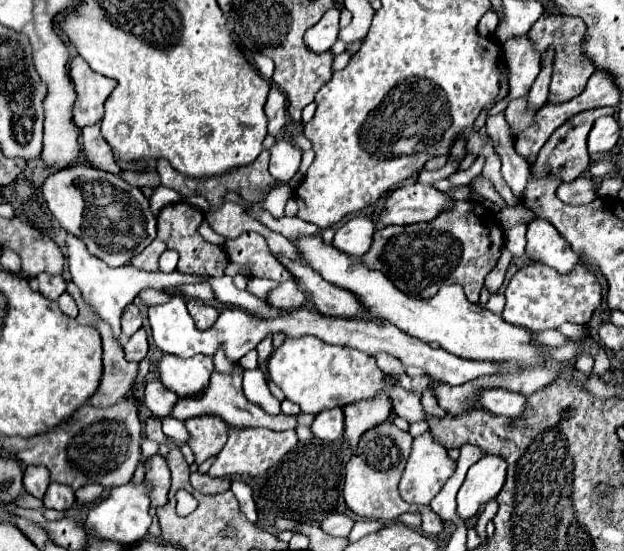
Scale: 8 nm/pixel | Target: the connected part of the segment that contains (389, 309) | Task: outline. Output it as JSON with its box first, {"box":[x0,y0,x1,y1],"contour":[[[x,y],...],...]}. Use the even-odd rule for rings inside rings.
{"box":[294,235,546,367],"contour":[[[302,235],[294,241],[300,257],[308,267],[318,271],[328,283],[336,287],[346,287],[358,297],[364,311],[384,323],[396,325],[400,331],[422,339],[426,343],[438,343],[442,349],[464,357],[464,359],[488,359],[488,361],[508,361],[512,367],[534,367],[546,359],[544,351],[532,345],[530,331],[518,325],[506,323],[500,315],[482,309],[466,299],[460,285],[442,285],[440,291],[430,299],[418,299],[402,293],[382,271],[368,269],[356,257],[348,257],[332,245],[326,245],[320,235]]]}

